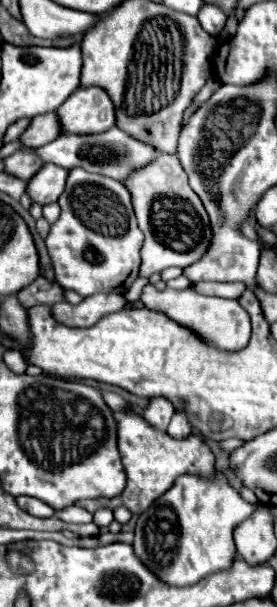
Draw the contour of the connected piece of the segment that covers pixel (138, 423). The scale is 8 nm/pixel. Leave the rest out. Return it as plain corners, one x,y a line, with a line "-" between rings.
116,411
116,429
118,429
118,451
122,457
122,465
126,471
126,487
118,497
112,499
84,499
76,505
94,513
98,507
116,509
120,505
128,507
132,513
140,515
160,493
166,493
180,473
194,473
194,475
212,475
214,471
214,455
206,441
200,435
190,435
184,439
174,439
166,431
158,431
156,427
148,425
144,417
136,411

